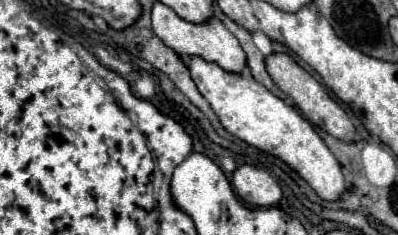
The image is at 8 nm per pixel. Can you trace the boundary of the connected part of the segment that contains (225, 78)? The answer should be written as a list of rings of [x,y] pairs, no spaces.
[[[190,57],[190,61],[186,63],[198,91],[212,105],[214,113],[230,135],[282,159],[324,201],[338,201],[348,191],[342,165],[314,131],[314,127],[294,107],[286,105],[282,99],[272,95],[264,85],[248,75],[226,73],[216,63],[208,63],[200,57]]]

